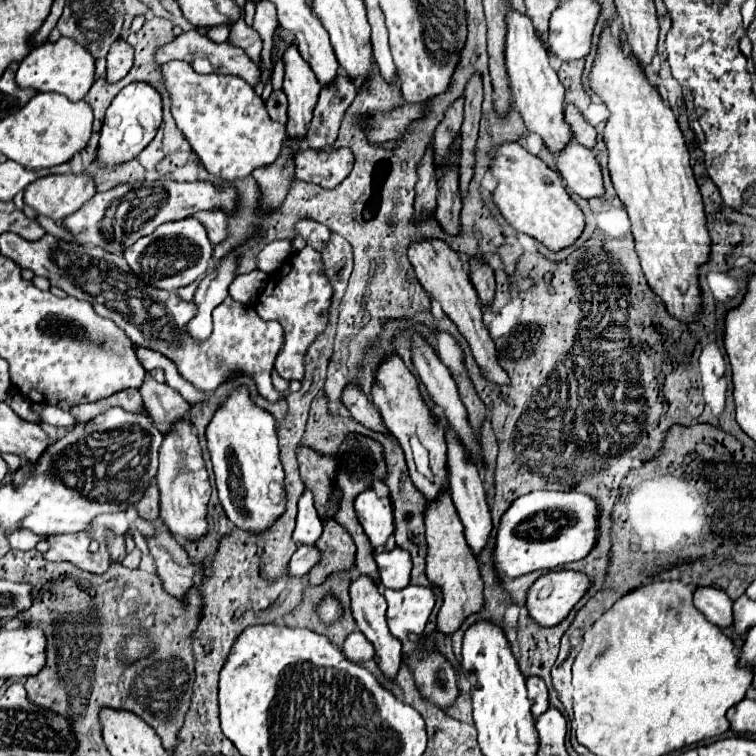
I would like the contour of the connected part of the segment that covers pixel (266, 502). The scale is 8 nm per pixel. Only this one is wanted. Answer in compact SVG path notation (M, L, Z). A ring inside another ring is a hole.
M248 386L234 388L216 408L210 424L206 426L206 442L214 466L218 496L230 522L248 532L260 532L272 526L284 512L286 502L280 500L276 504L270 498L270 484L284 482L284 470L278 458L276 420L270 412L252 402Z

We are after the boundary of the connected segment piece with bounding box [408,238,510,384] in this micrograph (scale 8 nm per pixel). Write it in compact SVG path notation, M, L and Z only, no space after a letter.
M432 238L432 240L422 240L422 242L410 242L408 258L416 270L420 284L428 292L428 296L436 298L442 304L442 310L450 316L450 320L458 326L462 336L468 340L478 366L486 374L486 380L492 380L496 384L508 384L510 382L508 374L500 368L500 364L496 360L494 340L490 338L490 334L482 322L482 310L478 304L478 294L470 282L468 270L464 270L460 256L444 240Z

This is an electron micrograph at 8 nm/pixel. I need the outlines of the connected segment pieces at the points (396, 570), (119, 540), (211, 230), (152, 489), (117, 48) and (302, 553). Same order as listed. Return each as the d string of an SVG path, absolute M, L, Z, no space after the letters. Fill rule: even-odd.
M394 548L390 552L380 552L380 554L376 554L376 564L378 564L380 582L384 588L400 590L400 588L408 586L412 560L406 550Z
M107 534L107 549L110 553L111 559L114 561L123 561L126 557L126 543L123 535Z
M204 210L200 214L194 214L194 218L202 222L202 226L208 232L210 242L218 244L226 238L226 216L222 210Z
M154 480L150 482L148 490L144 492L144 498L136 504L136 508L138 508L140 518L144 518L148 522L154 522L160 516L160 494L158 494Z
M118 38L112 46L110 46L110 52L108 52L108 66L106 66L106 80L108 82L118 82L120 78L124 78L130 68L132 68L132 62L134 62L134 48Z
M298 546L298 550L292 554L288 562L288 574L304 576L318 560L320 560L320 552L316 550L316 546Z

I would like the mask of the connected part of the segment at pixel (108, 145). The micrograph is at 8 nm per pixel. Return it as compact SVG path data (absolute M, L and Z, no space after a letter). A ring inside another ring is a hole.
M142 82L128 84L118 92L112 104L106 110L106 118L102 122L100 144L96 152L96 164L102 168L118 168L130 160L134 160L156 136L158 126L162 124L162 100L160 94Z

